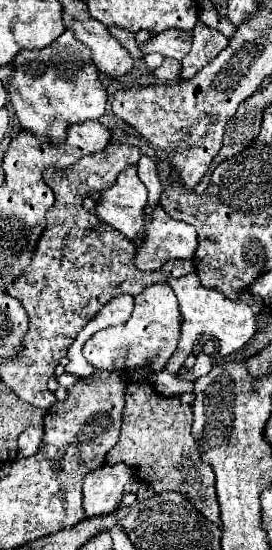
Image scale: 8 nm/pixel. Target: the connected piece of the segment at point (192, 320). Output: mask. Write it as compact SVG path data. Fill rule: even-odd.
M188 273L180 279L168 279L168 283L174 289L174 293L178 297L178 303L180 303L180 313L184 315L178 347L176 347L176 351L172 353L172 357L168 359L168 365L166 365L166 369L170 373L176 375L180 371L186 357L192 353L194 343L196 343L200 333L208 333L208 335L214 335L218 339L216 349L222 357L228 357L228 355L236 353L238 349L242 349L248 343L248 339L256 333L256 319L254 319L252 307L246 305L246 303L236 303L236 301L226 299L224 293L220 293L218 289L202 287L196 273ZM186 313L198 313L198 317L188 317Z

